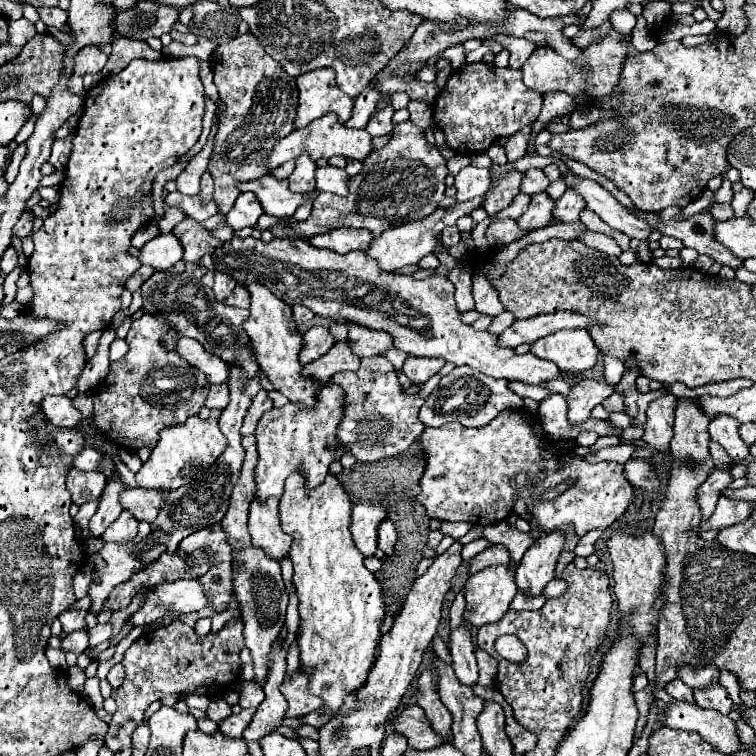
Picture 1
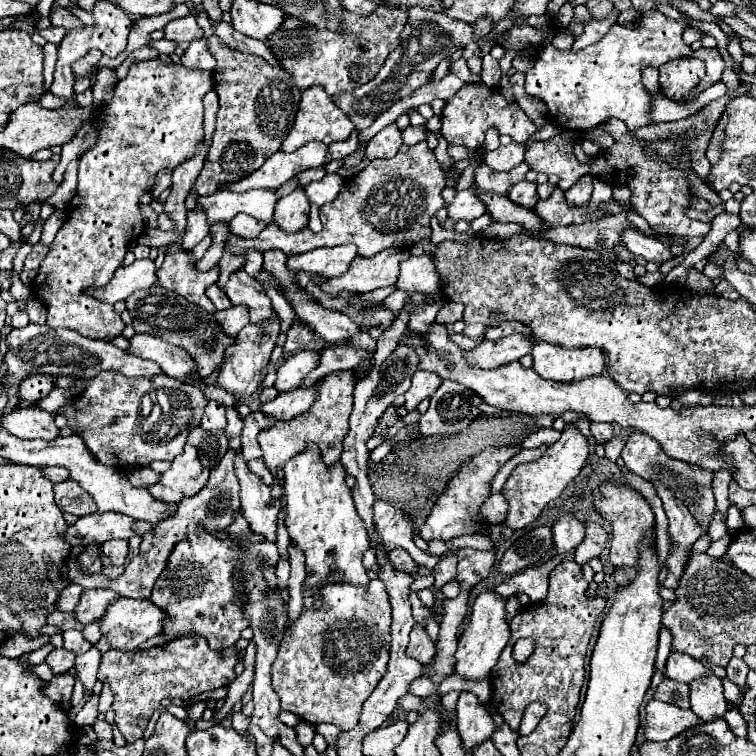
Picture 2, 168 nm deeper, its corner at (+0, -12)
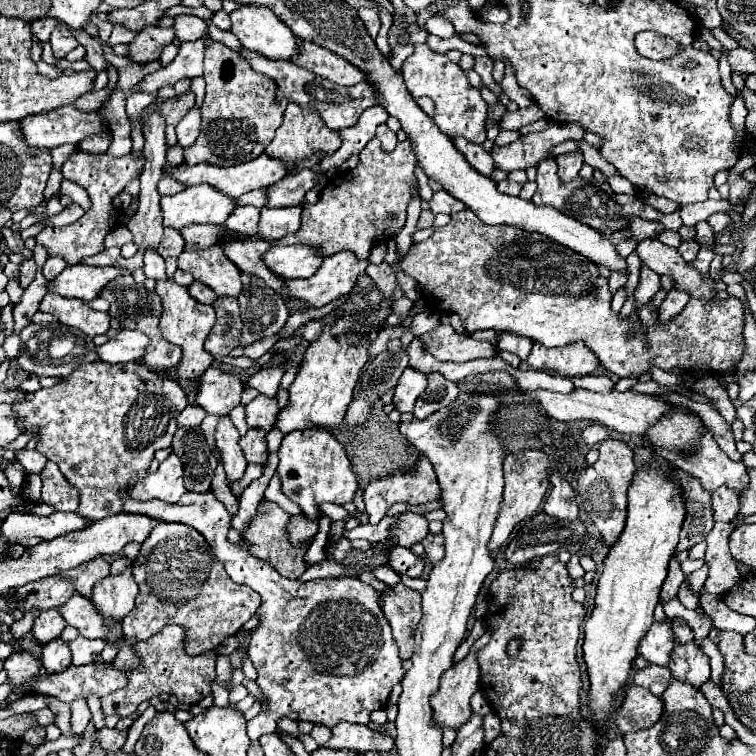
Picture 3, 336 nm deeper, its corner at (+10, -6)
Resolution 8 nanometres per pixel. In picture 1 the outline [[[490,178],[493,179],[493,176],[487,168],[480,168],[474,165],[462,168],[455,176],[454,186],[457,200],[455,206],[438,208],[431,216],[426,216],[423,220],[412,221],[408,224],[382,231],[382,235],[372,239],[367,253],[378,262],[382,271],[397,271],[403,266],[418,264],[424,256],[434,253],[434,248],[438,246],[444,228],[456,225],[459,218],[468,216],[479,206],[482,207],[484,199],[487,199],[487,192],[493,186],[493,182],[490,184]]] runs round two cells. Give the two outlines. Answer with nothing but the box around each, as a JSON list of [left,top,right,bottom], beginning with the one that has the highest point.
[[454,165,493,202],[367,195,487,271]]

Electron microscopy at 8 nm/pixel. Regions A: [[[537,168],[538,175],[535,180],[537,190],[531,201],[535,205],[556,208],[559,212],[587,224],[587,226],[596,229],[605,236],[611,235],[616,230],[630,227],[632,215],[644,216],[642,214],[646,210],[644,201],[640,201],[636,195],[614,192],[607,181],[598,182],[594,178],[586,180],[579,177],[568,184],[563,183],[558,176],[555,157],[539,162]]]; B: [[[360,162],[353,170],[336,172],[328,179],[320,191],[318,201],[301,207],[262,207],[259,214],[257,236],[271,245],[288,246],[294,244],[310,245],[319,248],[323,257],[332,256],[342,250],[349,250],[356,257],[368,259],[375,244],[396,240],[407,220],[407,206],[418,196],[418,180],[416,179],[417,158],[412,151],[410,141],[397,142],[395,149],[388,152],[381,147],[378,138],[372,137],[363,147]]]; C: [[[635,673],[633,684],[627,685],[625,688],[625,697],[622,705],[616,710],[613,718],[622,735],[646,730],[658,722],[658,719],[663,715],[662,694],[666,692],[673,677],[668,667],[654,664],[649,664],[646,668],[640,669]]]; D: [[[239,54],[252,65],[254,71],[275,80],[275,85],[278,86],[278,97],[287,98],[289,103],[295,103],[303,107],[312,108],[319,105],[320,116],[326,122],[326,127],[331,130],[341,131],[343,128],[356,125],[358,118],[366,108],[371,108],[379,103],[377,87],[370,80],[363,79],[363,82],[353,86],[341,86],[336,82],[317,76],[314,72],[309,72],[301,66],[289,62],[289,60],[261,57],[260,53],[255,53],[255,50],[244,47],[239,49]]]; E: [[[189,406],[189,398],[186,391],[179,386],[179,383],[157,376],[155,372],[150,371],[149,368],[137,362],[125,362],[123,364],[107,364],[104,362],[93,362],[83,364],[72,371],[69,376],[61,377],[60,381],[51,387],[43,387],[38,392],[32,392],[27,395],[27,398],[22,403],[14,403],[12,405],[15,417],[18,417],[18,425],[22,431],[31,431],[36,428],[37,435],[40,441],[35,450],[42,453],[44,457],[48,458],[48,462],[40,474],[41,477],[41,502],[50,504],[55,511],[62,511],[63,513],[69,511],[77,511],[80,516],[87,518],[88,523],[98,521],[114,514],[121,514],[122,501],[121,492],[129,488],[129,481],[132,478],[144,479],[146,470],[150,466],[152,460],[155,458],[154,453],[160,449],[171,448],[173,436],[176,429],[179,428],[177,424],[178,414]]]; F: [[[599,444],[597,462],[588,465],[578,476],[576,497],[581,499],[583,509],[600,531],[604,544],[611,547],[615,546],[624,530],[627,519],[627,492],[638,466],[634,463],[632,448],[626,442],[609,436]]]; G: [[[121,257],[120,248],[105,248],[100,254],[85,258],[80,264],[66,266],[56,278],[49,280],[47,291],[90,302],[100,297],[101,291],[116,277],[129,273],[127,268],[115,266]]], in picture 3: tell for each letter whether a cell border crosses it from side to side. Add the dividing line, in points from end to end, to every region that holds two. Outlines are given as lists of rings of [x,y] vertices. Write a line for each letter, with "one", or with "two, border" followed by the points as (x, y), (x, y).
A: one
B: two, border (303, 207), (300, 212), (300, 225), (296, 231), (279, 237), (275, 241), (267, 240)
C: two, border (632, 684), (645, 687), (660, 697)
D: one
E: two, border (48, 461), (53, 461), (63, 476), (78, 491), (77, 510)
F: one
G: two, border (81, 263), (87, 265), (114, 265)

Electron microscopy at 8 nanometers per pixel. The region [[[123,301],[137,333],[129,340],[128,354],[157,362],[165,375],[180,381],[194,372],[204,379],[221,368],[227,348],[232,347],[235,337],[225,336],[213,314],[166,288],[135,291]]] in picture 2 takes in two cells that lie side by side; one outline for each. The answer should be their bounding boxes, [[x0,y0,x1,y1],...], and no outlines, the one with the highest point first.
[[123,288,235,379],[128,333,197,380]]

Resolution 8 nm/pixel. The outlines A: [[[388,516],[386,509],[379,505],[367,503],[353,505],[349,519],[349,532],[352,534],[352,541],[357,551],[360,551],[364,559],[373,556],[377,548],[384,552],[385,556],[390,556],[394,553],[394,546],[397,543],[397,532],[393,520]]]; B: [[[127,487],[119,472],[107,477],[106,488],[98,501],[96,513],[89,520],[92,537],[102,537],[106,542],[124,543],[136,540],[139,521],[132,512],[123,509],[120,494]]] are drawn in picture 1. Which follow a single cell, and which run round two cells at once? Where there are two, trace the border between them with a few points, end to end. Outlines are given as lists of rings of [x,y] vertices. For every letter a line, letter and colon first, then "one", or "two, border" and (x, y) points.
A: two, border (387, 517), (376, 525), (377, 547)
B: two, border (123, 509), (105, 528), (101, 534), (102, 536)

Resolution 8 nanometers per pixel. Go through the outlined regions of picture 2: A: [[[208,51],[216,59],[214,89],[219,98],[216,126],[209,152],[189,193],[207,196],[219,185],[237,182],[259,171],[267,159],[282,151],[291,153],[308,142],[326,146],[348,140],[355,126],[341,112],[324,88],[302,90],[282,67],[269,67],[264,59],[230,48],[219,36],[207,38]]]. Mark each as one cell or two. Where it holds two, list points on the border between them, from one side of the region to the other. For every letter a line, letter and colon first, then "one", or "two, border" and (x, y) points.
A: two, border (302, 90), (293, 123), (281, 142), (279, 150)

